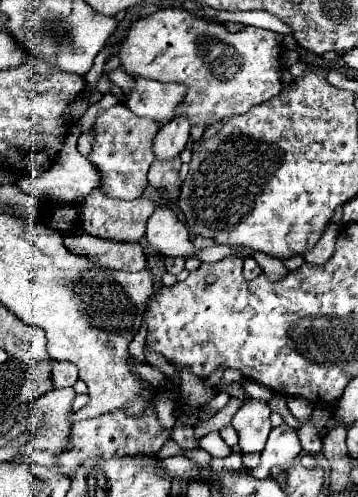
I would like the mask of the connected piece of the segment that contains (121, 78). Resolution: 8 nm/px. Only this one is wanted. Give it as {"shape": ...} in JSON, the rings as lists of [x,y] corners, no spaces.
{"shape":[[[116,68],[116,70],[110,72],[108,76],[110,76],[110,80],[112,80],[116,86],[122,88],[124,94],[128,94],[128,92],[134,88],[134,84],[136,84],[136,82],[126,74],[126,72],[122,72],[122,68]]]}

